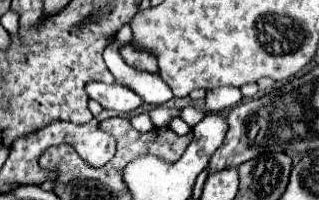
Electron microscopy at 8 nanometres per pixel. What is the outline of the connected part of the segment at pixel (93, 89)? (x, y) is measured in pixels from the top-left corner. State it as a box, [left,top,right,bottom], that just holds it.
[87,82,143,114]

